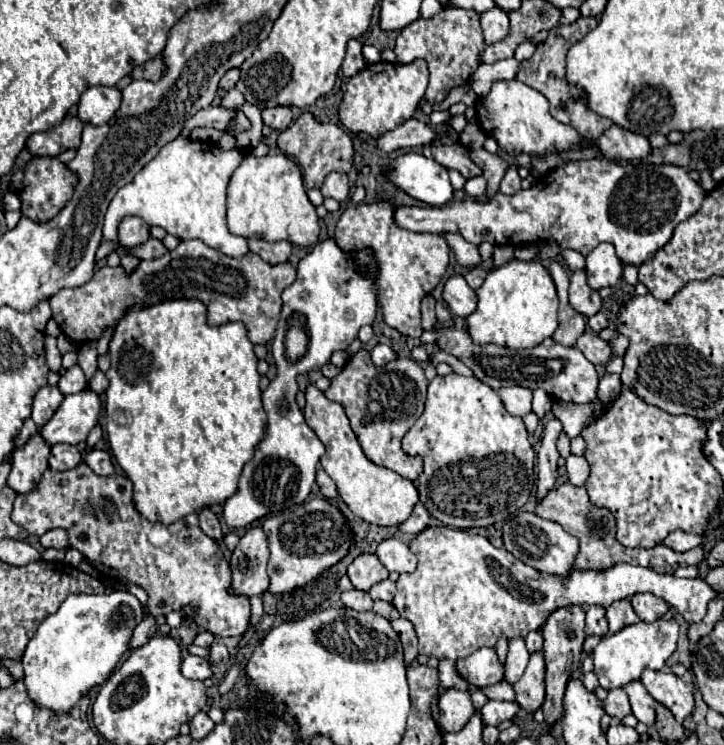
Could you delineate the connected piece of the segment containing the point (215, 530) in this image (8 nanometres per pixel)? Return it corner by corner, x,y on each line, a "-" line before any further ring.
203,509
199,513
199,523
201,523
201,529
205,535
209,535
211,539
223,539
223,531
221,531
221,525
219,525
219,519
217,515
211,511
211,509

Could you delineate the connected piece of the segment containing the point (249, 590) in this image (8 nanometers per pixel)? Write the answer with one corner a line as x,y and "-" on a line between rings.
251,527
231,551
229,593
253,597
267,591
267,537
261,527

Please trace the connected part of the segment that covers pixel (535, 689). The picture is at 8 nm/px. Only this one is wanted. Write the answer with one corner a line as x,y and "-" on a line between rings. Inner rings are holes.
543,651
531,653
529,665
523,673
523,677
513,685
515,689
515,701
527,711
535,713
543,701
545,701
545,661

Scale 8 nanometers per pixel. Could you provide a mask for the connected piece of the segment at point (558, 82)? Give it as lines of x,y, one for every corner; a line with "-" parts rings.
579,17
573,25
561,25
561,27
555,27
549,31
549,37
537,45
535,53
531,59
523,61
521,63
521,69
517,73
517,79
527,83
529,87
537,89
539,93
543,93
549,103
551,103
551,115
561,121
561,123
567,123
571,127
575,127
585,139
589,141
595,141
605,129
609,129
613,123
605,117
599,117
595,115
589,107
587,107
587,99
583,95
583,91
579,87
573,87
565,81
565,55
567,55
567,49
577,41
581,41
591,29
597,27
597,21
593,17

